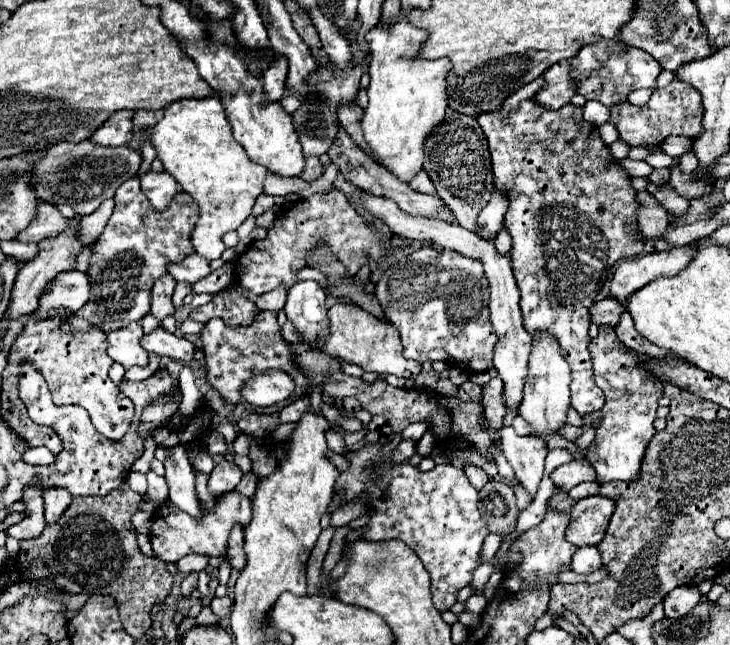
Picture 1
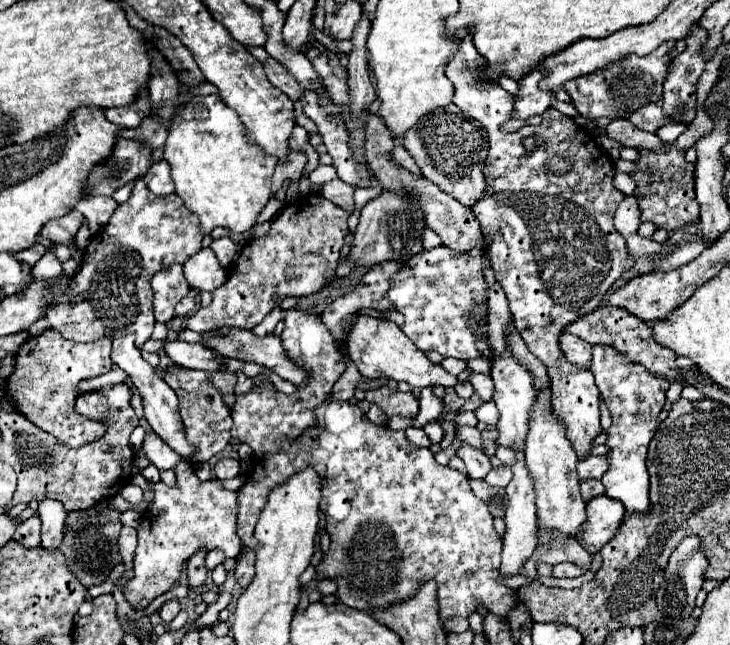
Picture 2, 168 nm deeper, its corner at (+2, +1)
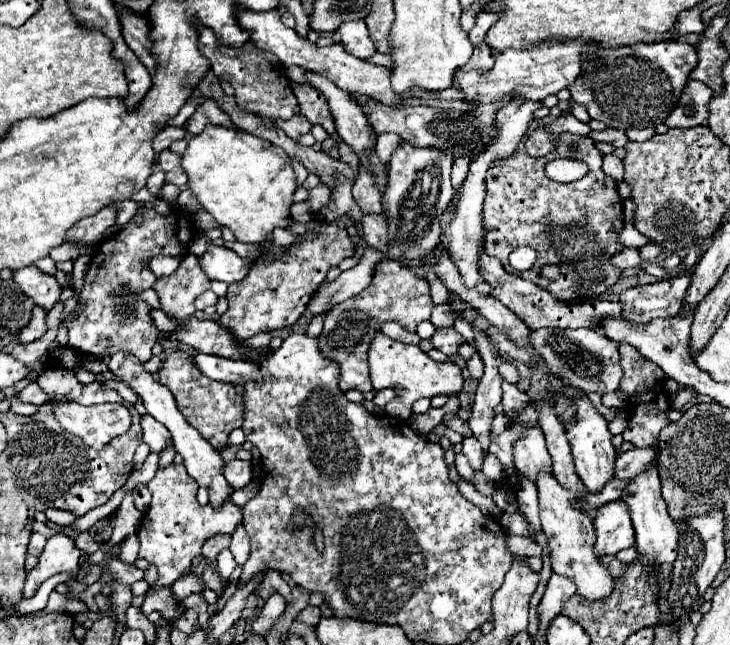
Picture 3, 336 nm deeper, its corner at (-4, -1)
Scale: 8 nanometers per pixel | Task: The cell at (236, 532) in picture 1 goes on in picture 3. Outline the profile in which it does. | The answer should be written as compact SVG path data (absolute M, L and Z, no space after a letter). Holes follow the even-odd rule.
M266 571L266 577L264 581L258 585L256 589L256 595L262 597L262 599L268 599L268 595L274 595L274 593L280 593L284 599L286 599L286 605L290 605L292 601L292 589L290 585L280 577L280 571Z

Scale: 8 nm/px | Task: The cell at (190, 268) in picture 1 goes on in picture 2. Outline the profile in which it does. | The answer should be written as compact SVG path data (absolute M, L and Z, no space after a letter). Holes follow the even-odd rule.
M200 249L184 263L184 277L188 285L196 289L214 291L226 281L226 275L212 249Z

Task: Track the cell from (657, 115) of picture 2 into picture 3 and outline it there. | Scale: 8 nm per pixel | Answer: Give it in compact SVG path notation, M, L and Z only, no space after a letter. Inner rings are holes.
M646 127L646 129L628 129L626 131L626 137L628 141L648 141L656 131L652 127Z

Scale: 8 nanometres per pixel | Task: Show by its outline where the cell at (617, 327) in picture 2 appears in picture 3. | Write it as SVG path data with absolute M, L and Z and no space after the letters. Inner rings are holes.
M482 249L480 255L480 273L482 277L490 283L492 291L490 295L496 297L502 305L506 305L512 313L516 313L530 331L542 329L542 327L550 327L550 329L578 329L578 327L598 327L598 323L602 321L602 317L622 317L622 305L620 303L612 303L612 301L584 301L584 303L566 303L556 299L552 293L544 291L542 287L538 287L532 281L524 281L522 277L514 275L514 273L506 273L504 267L500 265L500 261L496 261L496 257L488 257Z

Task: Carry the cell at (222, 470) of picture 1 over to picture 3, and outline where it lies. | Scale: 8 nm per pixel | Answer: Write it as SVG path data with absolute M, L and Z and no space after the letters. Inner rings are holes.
M234 459L230 461L226 467L224 467L224 477L226 481L230 483L230 487L234 489L242 489L250 483L252 479L252 467L248 461L240 461L240 459Z

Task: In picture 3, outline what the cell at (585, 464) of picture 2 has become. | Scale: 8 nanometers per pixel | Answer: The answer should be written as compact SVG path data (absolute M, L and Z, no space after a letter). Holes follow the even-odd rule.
M634 447L626 453L620 453L616 459L616 477L632 479L634 475L646 471L652 461L656 461L656 447L650 447L650 451Z

